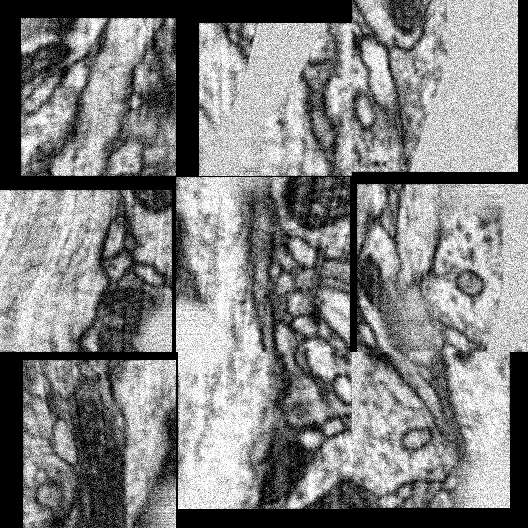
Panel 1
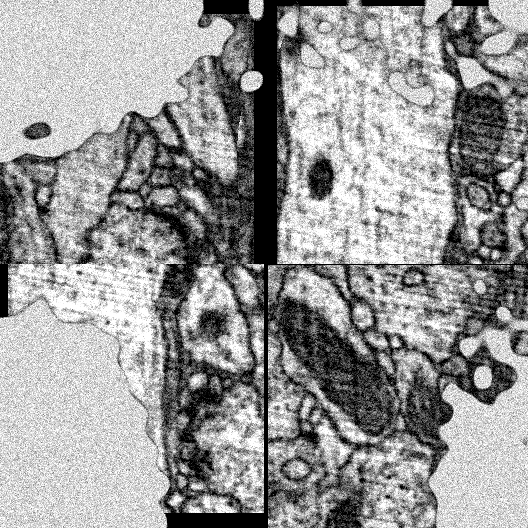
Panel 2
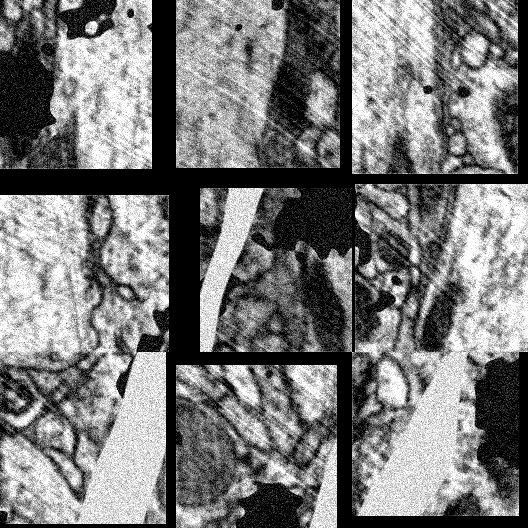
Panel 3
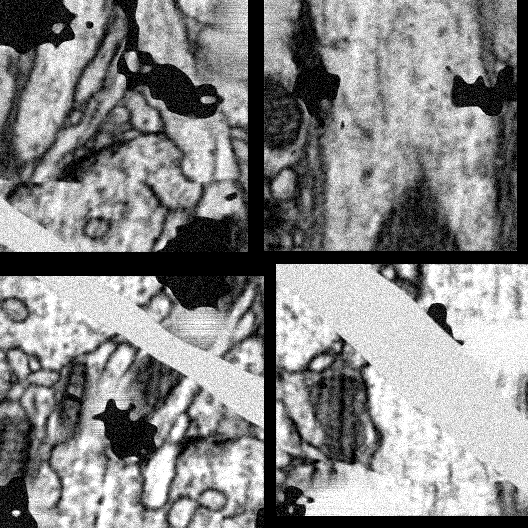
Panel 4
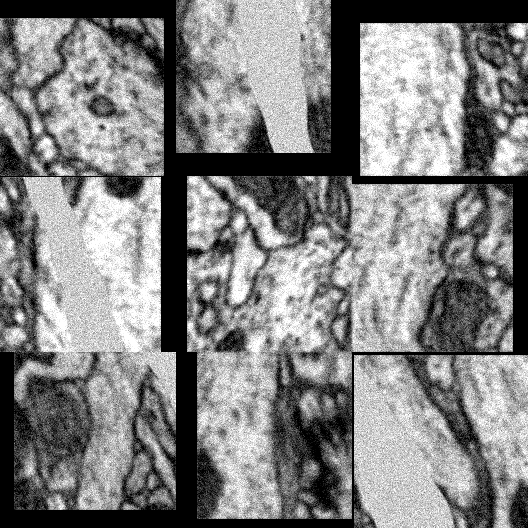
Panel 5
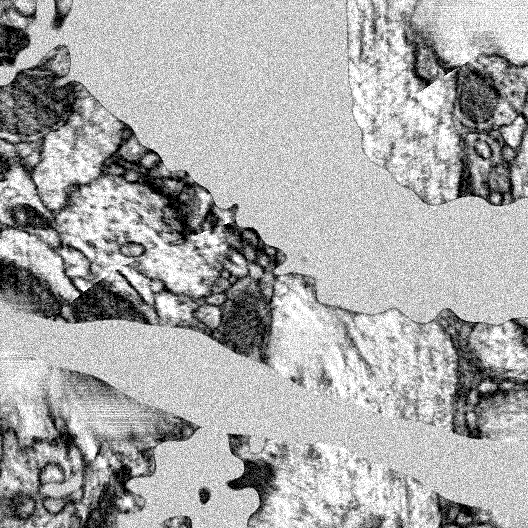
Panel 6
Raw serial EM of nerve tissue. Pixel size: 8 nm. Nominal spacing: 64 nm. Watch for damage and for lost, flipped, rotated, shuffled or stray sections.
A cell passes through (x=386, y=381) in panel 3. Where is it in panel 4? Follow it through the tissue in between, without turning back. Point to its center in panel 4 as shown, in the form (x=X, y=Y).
(x=158, y=473)

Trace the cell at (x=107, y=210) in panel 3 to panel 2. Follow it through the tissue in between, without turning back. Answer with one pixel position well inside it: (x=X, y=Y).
(x=459, y=14)

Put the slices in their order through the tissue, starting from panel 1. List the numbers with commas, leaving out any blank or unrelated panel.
1, 4, 5, 2, 6, 3

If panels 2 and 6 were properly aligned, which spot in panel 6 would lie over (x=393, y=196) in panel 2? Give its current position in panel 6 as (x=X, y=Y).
(x=397, y=161)

